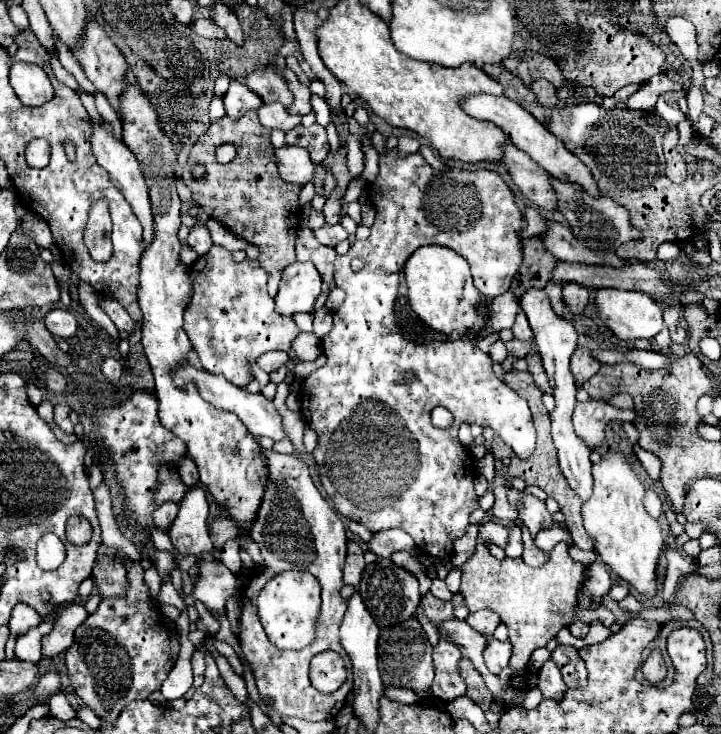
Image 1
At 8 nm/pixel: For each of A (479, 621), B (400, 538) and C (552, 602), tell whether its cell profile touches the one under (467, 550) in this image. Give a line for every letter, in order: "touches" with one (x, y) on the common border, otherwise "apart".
A: apart
B: apart
C: touches (470, 557)

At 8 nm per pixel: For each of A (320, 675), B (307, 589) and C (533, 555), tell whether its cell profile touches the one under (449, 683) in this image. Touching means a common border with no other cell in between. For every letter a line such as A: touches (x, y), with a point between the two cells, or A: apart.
A: apart
B: apart
C: apart

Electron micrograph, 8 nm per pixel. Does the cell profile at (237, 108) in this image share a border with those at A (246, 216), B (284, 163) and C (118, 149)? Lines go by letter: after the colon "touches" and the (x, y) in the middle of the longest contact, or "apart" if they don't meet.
A: touches (241, 116)
B: apart
C: apart

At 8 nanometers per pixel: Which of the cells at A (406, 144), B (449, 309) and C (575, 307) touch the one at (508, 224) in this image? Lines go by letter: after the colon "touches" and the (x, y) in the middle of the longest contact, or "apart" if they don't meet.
A: touches (404, 157)
B: touches (459, 255)
C: apart

